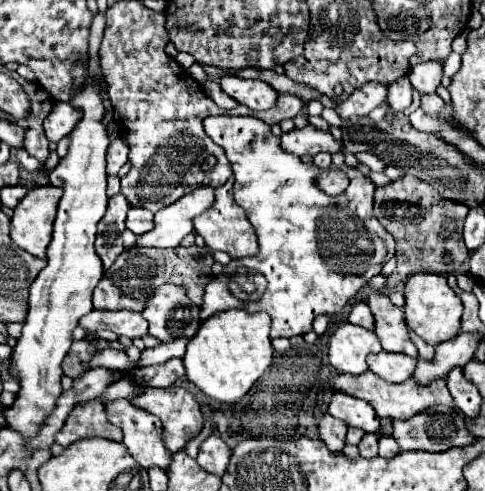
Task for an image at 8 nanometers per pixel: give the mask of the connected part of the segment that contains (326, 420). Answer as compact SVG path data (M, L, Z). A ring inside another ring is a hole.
M323 414L321 416L321 422L319 422L319 436L321 440L327 444L329 450L335 450L339 452L343 446L345 446L345 434L347 434L347 426L345 422L329 416L329 414Z

